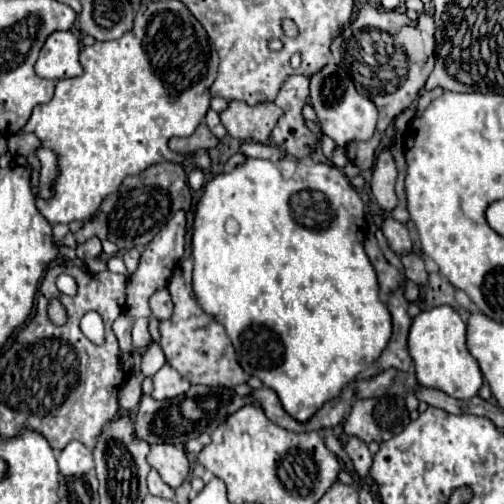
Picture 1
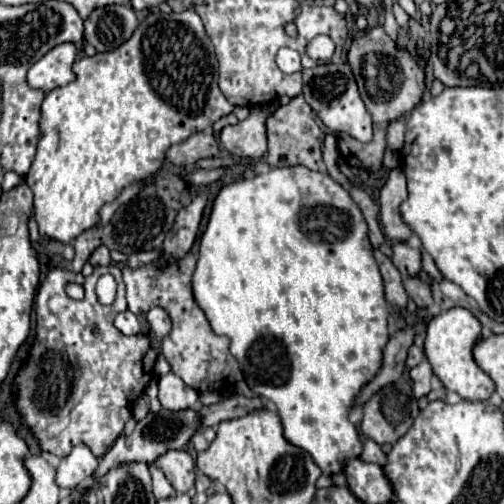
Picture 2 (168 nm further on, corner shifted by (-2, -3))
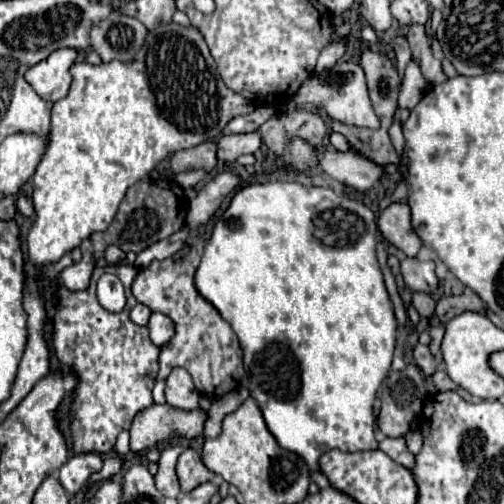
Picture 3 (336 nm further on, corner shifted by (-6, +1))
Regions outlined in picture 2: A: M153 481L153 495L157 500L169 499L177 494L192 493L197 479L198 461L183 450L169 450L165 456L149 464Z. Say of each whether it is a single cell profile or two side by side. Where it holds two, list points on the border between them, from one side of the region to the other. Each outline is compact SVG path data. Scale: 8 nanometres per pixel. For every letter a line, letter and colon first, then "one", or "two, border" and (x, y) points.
A: two, border (152, 464), (157, 466), (177, 493)

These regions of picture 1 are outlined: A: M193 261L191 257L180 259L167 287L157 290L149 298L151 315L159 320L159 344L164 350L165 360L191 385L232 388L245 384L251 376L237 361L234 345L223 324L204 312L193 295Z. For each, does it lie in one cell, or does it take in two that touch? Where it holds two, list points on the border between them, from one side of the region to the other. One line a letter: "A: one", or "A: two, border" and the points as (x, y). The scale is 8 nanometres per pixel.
A: two, border (167, 286), (172, 302), (172, 314), (168, 319), (159, 321)

